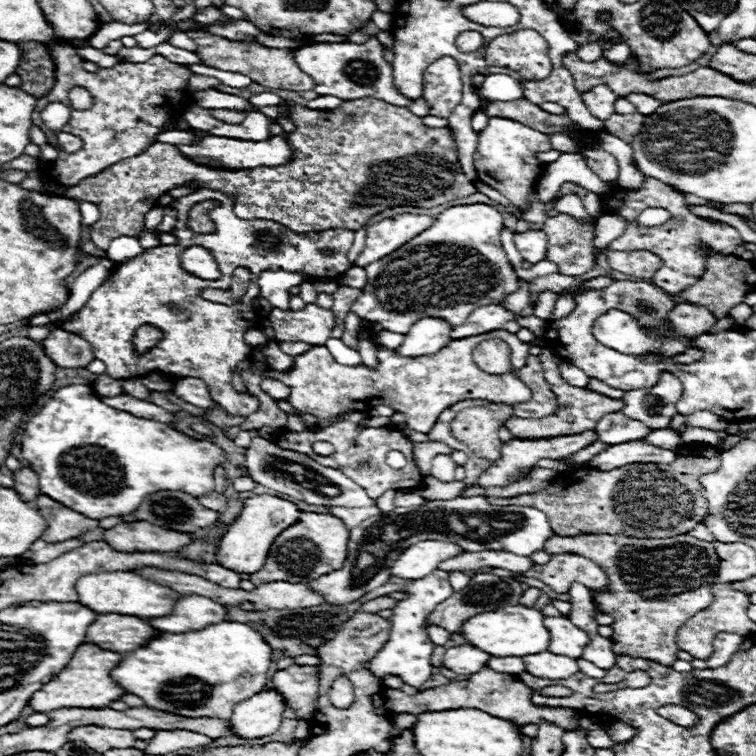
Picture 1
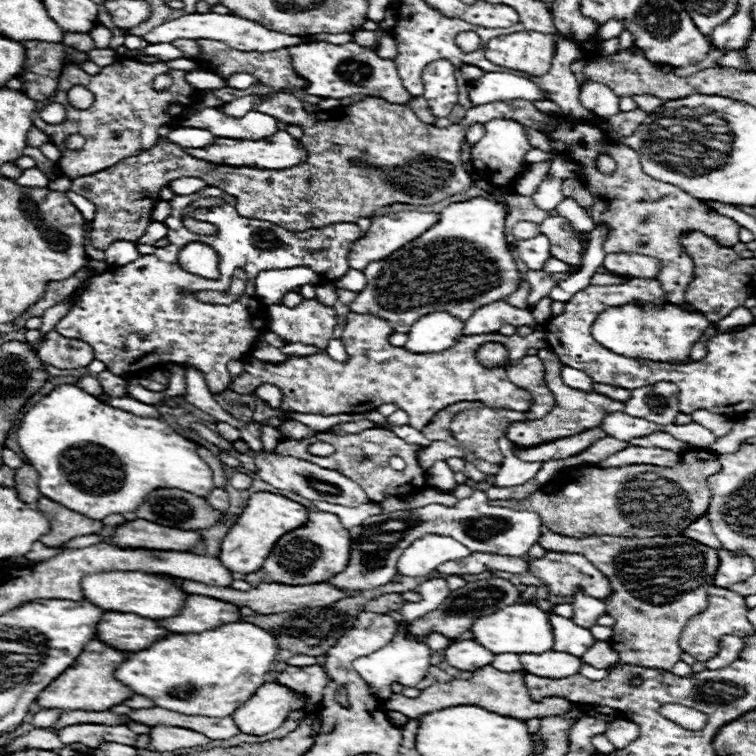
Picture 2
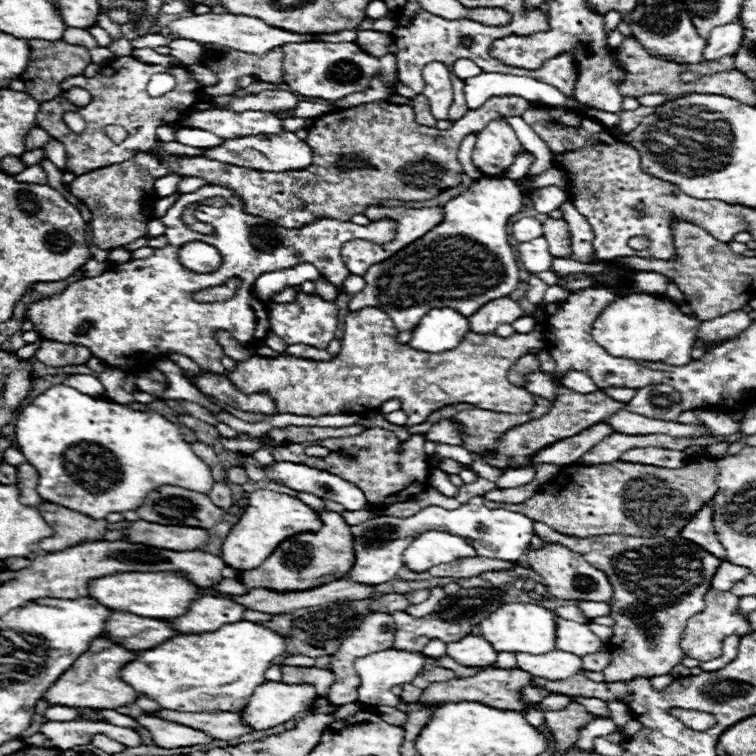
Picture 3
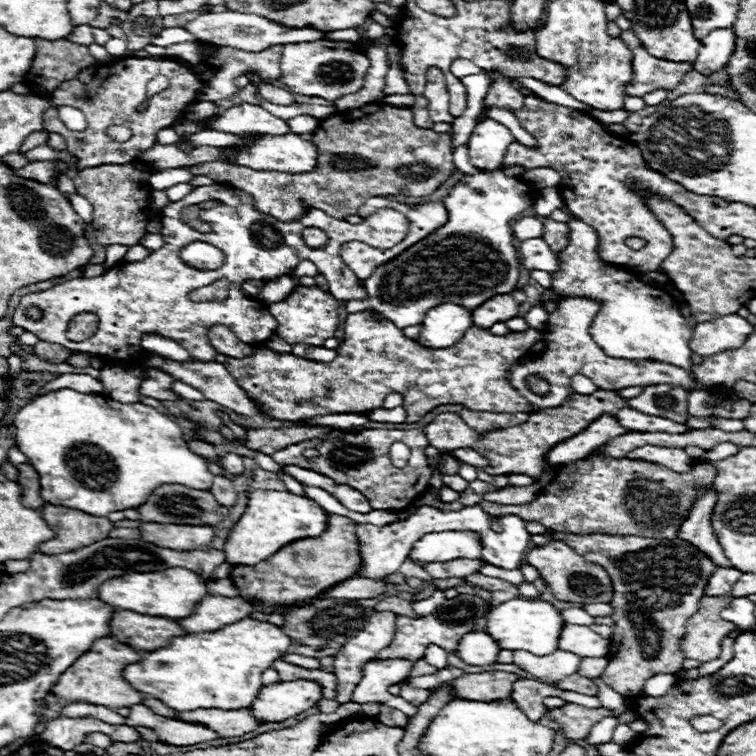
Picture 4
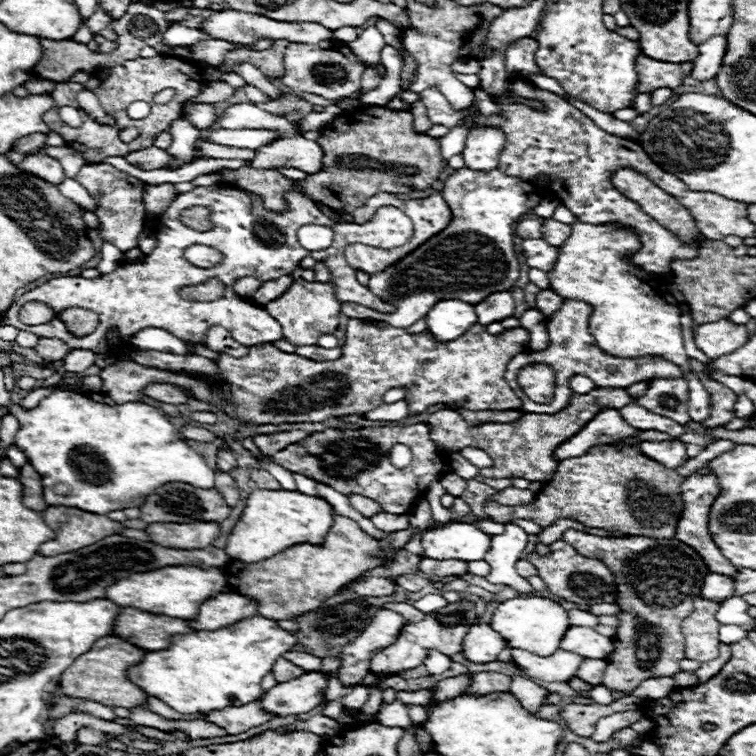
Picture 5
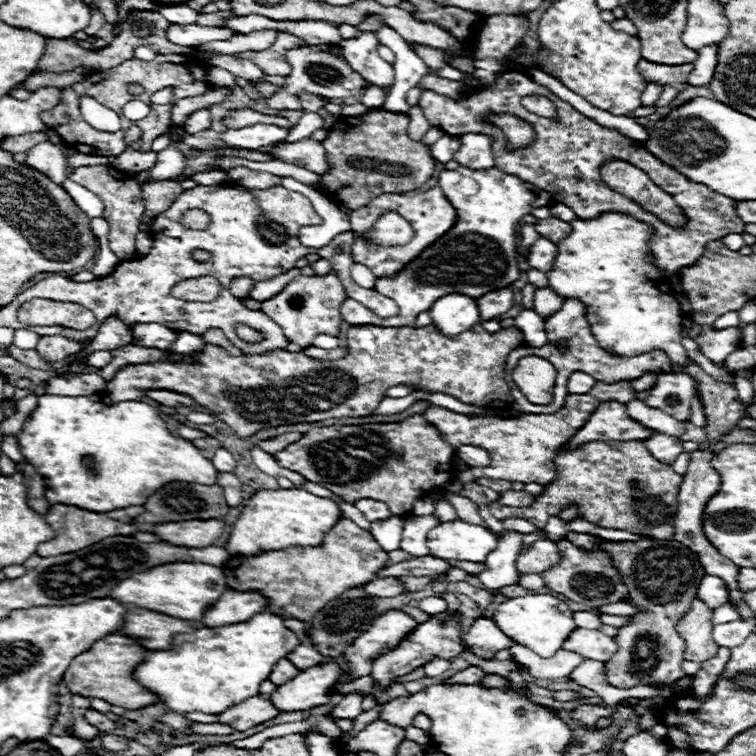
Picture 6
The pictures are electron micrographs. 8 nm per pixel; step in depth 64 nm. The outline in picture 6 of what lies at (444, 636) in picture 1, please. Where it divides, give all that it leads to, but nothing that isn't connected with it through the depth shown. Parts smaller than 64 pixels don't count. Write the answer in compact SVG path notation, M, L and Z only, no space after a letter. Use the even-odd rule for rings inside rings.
M432 660L432 662L428 662L426 666L424 666L424 674L428 676L428 678L436 678L436 676L440 676L442 672L446 672L450 668L450 662L448 660Z

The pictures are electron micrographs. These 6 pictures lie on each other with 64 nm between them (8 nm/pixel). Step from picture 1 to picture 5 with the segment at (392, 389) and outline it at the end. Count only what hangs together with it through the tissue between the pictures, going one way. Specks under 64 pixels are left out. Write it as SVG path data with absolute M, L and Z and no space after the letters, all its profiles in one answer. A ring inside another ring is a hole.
M348 320L348 332L346 332L346 344L342 346L342 356L332 362L314 362L310 358L282 352L270 344L254 346L250 348L248 356L232 358L226 354L218 354L214 360L222 382L210 384L198 376L190 376L186 372L172 372L172 370L160 370L160 368L148 368L140 366L132 360L116 362L106 368L102 368L102 390L114 400L114 402L138 402L142 398L142 390L148 384L172 384L186 388L194 394L196 400L208 402L216 406L218 410L226 412L230 418L236 418L240 422L250 424L284 424L284 422L324 422L330 418L342 418L342 416L364 416L366 412L374 410L382 404L382 396L390 388L404 388L406 400L410 404L408 414L418 414L426 410L432 404L442 402L456 402L466 410L520 410L522 402L514 396L512 388L504 380L506 364L508 360L528 348L528 332L524 328L510 328L502 334L488 334L484 326L474 324L472 328L464 332L458 340L452 342L440 342L430 336L428 330L420 334L410 334L404 328L394 328L382 322L362 322L362 320Z

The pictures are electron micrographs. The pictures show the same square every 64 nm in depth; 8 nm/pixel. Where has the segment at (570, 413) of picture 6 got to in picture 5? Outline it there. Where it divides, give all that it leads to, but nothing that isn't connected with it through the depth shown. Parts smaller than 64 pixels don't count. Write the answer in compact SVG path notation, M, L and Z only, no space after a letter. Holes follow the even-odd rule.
M594 388L594 392L586 396L570 396L570 402L564 410L556 414L524 414L522 420L514 424L468 424L454 410L438 410L428 416L428 424L432 426L430 438L442 446L444 450L456 452L464 446L474 446L486 450L494 464L486 468L486 478L524 478L528 482L548 482L556 472L554 450L582 430L602 408L622 408L630 404L630 394L624 388Z

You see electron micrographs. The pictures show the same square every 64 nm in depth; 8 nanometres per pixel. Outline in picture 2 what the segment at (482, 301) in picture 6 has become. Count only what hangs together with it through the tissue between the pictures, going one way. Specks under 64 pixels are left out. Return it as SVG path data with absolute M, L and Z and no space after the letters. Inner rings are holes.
M498 300L492 304L486 304L482 308L478 308L464 326L464 334L492 334L498 332L498 328L502 324L530 324L534 330L538 328L534 316L528 310L516 308L512 304L508 304L506 300Z

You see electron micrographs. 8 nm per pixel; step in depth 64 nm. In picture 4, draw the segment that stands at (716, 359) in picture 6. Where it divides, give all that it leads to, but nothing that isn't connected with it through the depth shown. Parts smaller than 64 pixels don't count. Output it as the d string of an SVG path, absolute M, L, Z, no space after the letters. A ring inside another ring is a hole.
M728 314L710 322L702 322L694 328L690 346L704 356L712 356L730 348L738 348L744 344L746 336L750 336L752 326L746 318L736 314Z

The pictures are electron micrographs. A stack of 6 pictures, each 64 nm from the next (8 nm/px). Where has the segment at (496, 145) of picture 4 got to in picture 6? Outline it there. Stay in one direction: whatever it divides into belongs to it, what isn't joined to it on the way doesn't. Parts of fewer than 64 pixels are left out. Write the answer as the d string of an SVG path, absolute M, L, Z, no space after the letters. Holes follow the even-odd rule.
M466 134L460 138L460 148L454 154L454 160L468 168L490 168L494 166L492 150L490 150L490 138L482 134Z

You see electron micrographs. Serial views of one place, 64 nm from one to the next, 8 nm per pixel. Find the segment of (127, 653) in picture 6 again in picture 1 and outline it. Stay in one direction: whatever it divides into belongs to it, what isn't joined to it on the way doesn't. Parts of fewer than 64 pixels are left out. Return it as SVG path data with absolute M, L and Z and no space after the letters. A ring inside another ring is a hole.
M82 644L78 652L72 656L70 664L54 676L48 684L42 686L42 690L34 692L30 698L30 706L36 712L50 712L58 708L106 708L110 702L120 700L126 692L124 688L110 678L110 670L114 664L122 662L122 654L112 650L102 650L96 644Z

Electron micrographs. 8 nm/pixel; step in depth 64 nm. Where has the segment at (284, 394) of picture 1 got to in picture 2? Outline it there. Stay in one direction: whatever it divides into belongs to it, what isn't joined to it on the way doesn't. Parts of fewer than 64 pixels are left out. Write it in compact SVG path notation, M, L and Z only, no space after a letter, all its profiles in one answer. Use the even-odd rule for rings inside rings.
M264 384L264 386L260 386L254 394L256 394L256 398L264 400L270 408L278 408L278 406L280 406L280 396L282 396L282 392L280 392L276 386Z

